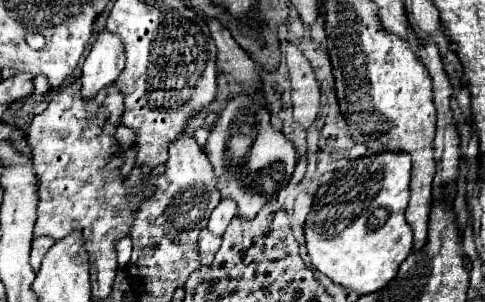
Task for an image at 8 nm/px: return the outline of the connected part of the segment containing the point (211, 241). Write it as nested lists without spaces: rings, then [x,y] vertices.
[[[206,229],[200,233],[198,247],[200,247],[200,263],[202,265],[210,265],[214,261],[214,255],[220,247],[220,241],[222,241],[222,237],[210,235],[210,231],[206,231]]]

